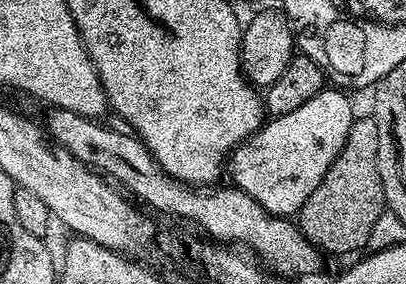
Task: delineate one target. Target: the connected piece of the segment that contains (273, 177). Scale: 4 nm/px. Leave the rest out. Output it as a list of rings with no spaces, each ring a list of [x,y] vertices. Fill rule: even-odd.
[[[322,89],[311,97],[295,113],[283,113],[270,118],[262,123],[261,128],[244,139],[238,147],[233,148],[227,160],[227,175],[230,175],[232,186],[242,191],[254,199],[267,213],[278,217],[293,217],[301,210],[303,201],[315,193],[315,188],[319,186],[319,181],[327,177],[327,169],[331,169],[331,161],[339,157],[343,149],[343,141],[347,141],[347,133],[351,129],[355,112],[353,112],[353,103],[348,99],[346,92],[341,89],[329,91]]]

